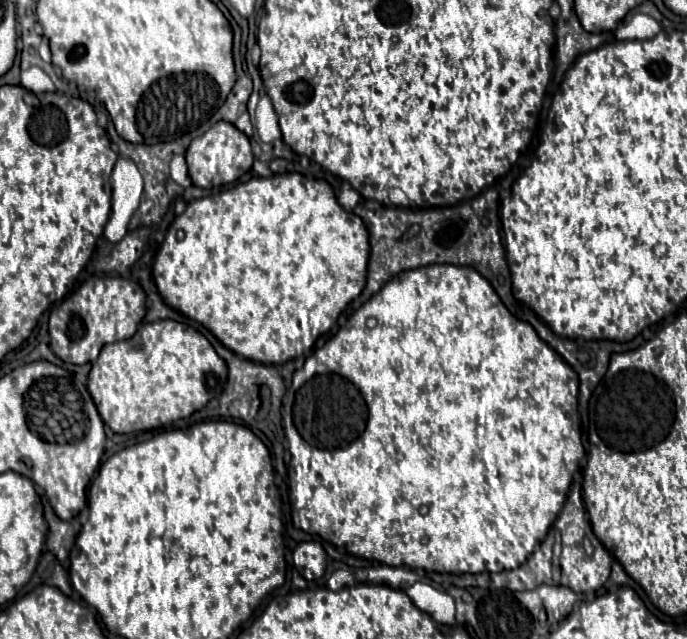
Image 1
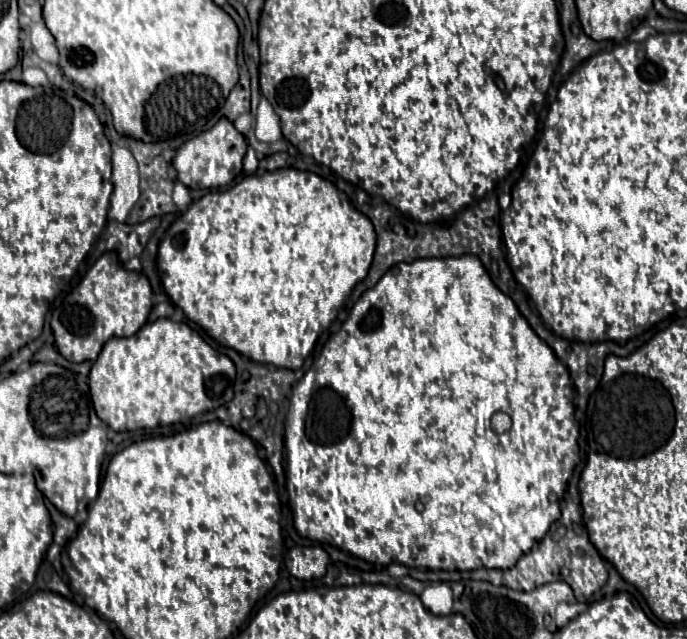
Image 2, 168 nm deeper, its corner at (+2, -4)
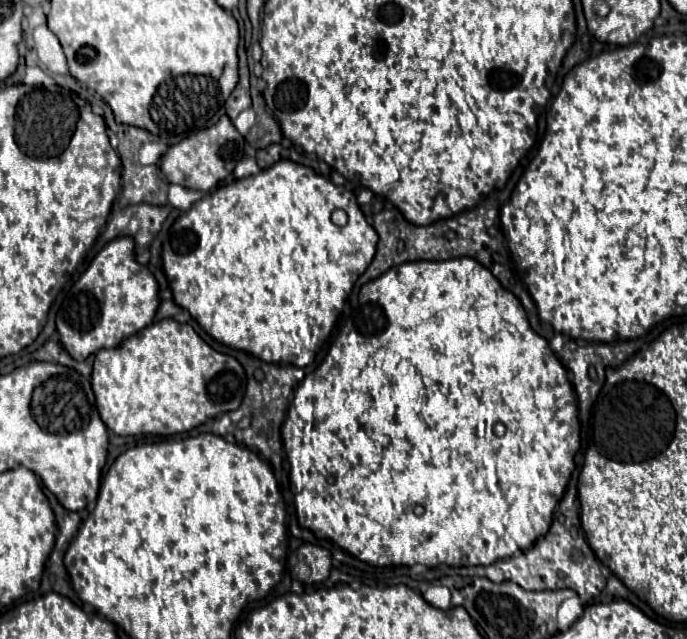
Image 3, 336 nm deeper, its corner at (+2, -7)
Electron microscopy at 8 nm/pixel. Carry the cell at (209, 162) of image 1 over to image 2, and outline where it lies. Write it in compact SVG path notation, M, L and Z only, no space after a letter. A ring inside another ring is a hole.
M220 118L214 128L182 144L176 150L172 164L178 172L178 182L182 182L186 188L218 188L228 186L242 174L242 160L246 156L246 150L246 138L234 128L228 118Z

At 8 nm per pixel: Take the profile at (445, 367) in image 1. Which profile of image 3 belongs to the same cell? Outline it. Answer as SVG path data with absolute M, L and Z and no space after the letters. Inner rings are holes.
M470 257L402 263L368 281L360 289L358 299L360 311L354 323L342 327L320 367L300 381L282 427L299 525L312 529L320 539L332 539L360 561L378 567L416 563L426 567L436 567L440 563L450 567L492 565L502 557L514 555L516 549L530 549L532 543L542 539L550 529L552 511L564 495L574 469L572 455L580 447L580 423L576 393L568 381L566 369L558 357L550 355L546 339L530 329L522 303L514 293L506 291L484 265ZM494 423L504 423L506 435L496 437L492 431Z

